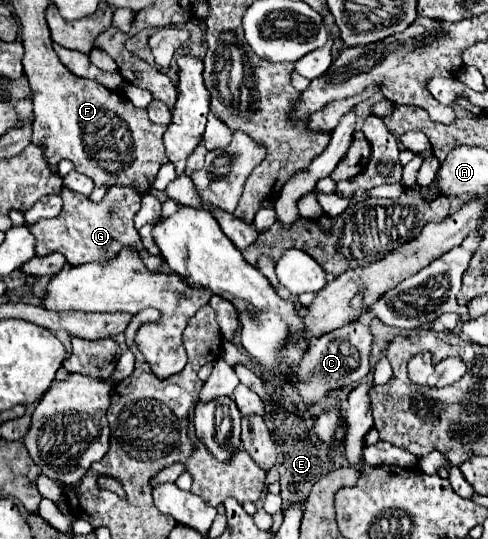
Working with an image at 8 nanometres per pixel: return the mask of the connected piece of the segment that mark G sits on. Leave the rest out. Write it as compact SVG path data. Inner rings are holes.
M113 186L103 196L101 202L93 204L87 200L87 196L81 196L77 192L71 192L67 188L61 190L63 198L63 210L59 216L49 220L39 220L37 224L29 226L31 234L35 236L35 254L47 256L49 252L59 252L67 258L71 266L81 266L87 262L107 262L115 258L123 248L131 246L137 248L143 264L149 270L159 270L163 258L151 256L143 250L141 238L133 226L133 216L141 206L141 196L131 188Z

